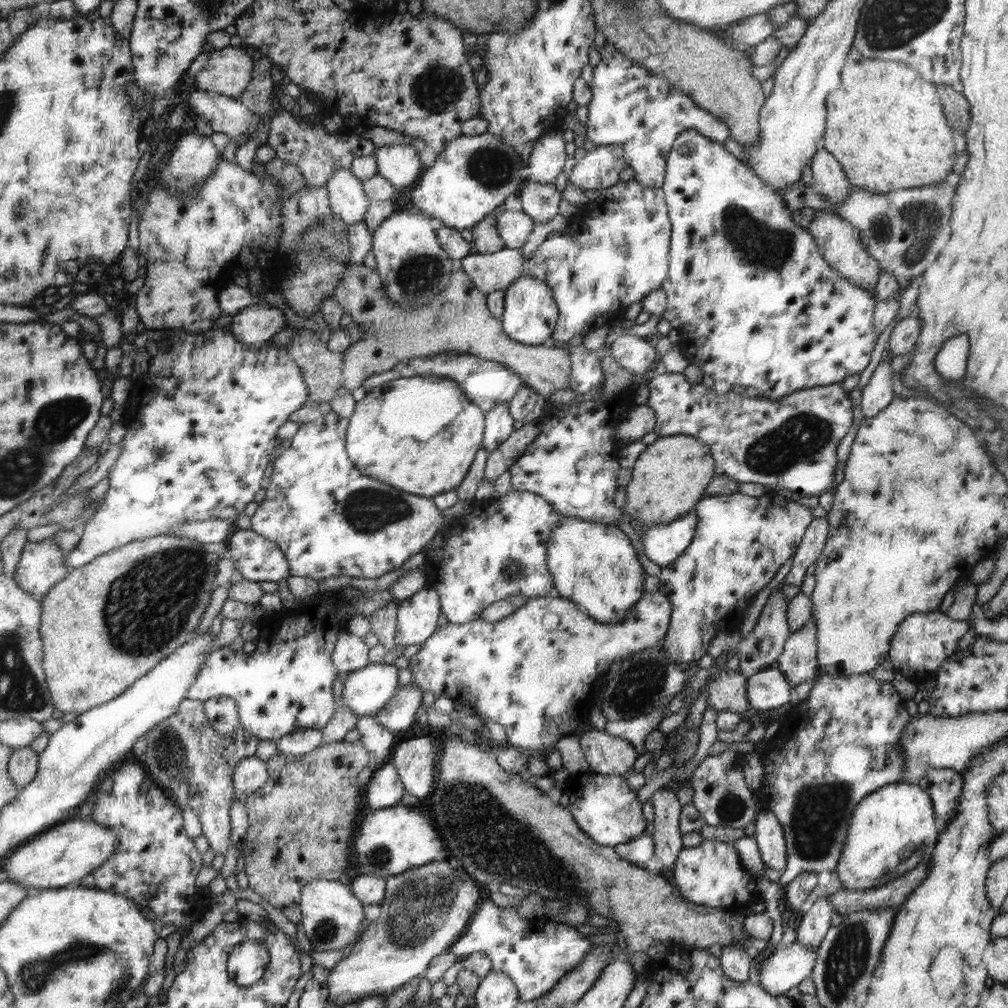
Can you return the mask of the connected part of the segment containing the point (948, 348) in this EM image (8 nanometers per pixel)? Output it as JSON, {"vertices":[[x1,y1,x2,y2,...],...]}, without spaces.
{"vertices":[[954,335,950,340,942,344,942,349,937,352,936,368,937,372,948,381,960,382,966,374,966,356,968,356,968,335]]}

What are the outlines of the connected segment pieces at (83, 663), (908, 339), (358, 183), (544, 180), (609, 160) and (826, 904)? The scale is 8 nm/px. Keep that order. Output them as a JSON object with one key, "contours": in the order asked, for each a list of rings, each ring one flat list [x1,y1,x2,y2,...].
{"contours":[[[164,534,128,543,124,547,118,547,118,550,100,555,92,563,80,568,70,569,66,578,62,579,62,582,54,586,53,590,50,590,49,594,46,594,45,598,40,600,42,608,40,634,42,642,44,642,42,666,53,704,57,710,64,714,71,712,82,714,102,704,110,703,110,700,117,699,117,696,128,690,132,684,146,675,146,672,152,671,162,658,172,655,178,646,188,642,188,638,192,638,192,632,194,632,200,616,206,610,206,602,210,598,210,590,212,590,212,584,216,580,216,567,219,560,218,553,212,548,212,544,190,540,190,538,184,538,184,536]],[[912,314,896,323,887,342,888,350,892,357,910,355,914,350,918,335,920,335,922,320,916,314]],[[350,169,338,170,326,181,325,187,331,212,336,213,348,228,365,220,372,201,362,180]],[[562,129,546,131,534,141,527,168,530,181,540,184,555,183,566,162,566,141,562,139]],[[596,145,586,151,570,172,569,182,585,190,606,190,620,181,620,172,627,166,625,150,618,145]],[[822,895,822,897,818,897,816,901,808,903,804,908,802,920,800,920,800,925,796,931,796,941,804,943,806,947,817,949,822,940,824,940,828,929,832,926,830,920,835,912,834,909,832,909,832,903,830,903,830,899,828,898,830,898,830,895]]]}

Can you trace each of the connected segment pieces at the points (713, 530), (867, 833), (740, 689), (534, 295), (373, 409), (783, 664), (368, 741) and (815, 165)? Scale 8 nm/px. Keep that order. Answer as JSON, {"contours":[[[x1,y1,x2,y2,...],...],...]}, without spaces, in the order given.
{"contours":[[[770,490,759,498,740,492,720,496,705,494,693,510,698,515,693,542,672,564,663,567,658,576,659,591,672,602,672,622,661,646,671,661,687,664,706,654,710,640,718,631,739,628,758,592,766,588,780,566,795,555,802,536,805,536,809,524,815,519,810,508]],[[888,784,865,796,850,819,847,841,837,864,844,889,864,890,892,883,929,860,940,839,940,825,932,797,920,784]],[[723,668,708,684,707,702,718,712,734,712,740,716,751,709,746,697,747,678,739,670]],[[522,274,505,291,503,314,500,317,504,331,520,344,530,346,543,345,553,335,560,309,557,307,553,290,544,280,538,280,532,274]],[[414,376,382,383,358,401,349,418,345,444,350,460,366,476,374,476,374,480,394,484,394,488,402,488,404,492,432,499,437,494,455,490,464,482,477,458,482,434,485,434,484,411,465,395,461,385,442,377]],[[813,618,800,631,788,636,776,666,785,673,794,687,810,680,820,671,817,660,816,623]],[[362,716,359,721,357,729,360,739,358,742,366,746,366,749,373,754,374,760,378,760,380,765,382,760,386,760,390,755,390,748,394,744,396,734,384,729,374,717]],[[823,145,809,164,812,169,814,191,824,195,830,203,842,203,850,195,850,184,838,159]]]}

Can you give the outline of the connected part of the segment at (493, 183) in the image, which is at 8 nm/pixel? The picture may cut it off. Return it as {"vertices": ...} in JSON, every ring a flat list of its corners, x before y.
{"vertices":[[490,132,476,136,460,135,438,153,434,164,427,167,426,174,422,175,407,193,410,195,411,204,416,204,420,210,430,214,438,223,442,221,447,228,461,232,481,223,490,212,500,208,508,196,518,192,518,188,524,182,520,176,520,168,522,162,520,156,514,152,514,146,506,144,500,136]]}

